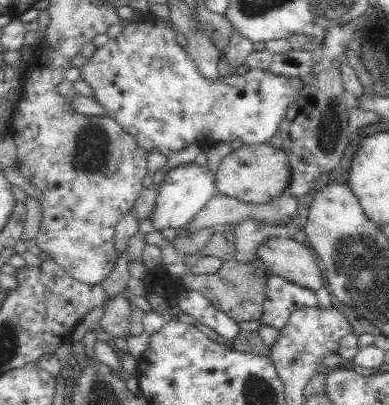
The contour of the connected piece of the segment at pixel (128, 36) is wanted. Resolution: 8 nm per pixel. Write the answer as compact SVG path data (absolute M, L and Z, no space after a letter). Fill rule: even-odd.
M149 16L147 22L134 22L131 25L123 27L122 33L120 33L118 37L115 37L114 39L110 38L107 44L98 48L93 53L92 57L89 58L88 63L81 67L81 78L92 87L95 99L100 101L100 103L106 108L105 113L112 119L115 119L124 130L126 130L126 132L134 136L136 142L138 142L138 145L142 149L145 149L146 151L148 151L148 149L158 149L158 151L164 153L164 155L170 155L170 153L174 151L180 151L180 149L184 149L184 147L194 142L203 146L218 141L231 142L234 141L234 139L240 139L242 145L269 143L270 139L277 135L280 121L284 118L286 105L296 99L298 89L302 87L302 82L300 82L300 79L298 78L276 76L258 69L246 69L238 72L228 71L225 74L219 75L216 79L208 79L199 72L199 69L196 68L196 64L190 59L187 51L178 44L178 41L174 38L172 26L159 16Z

